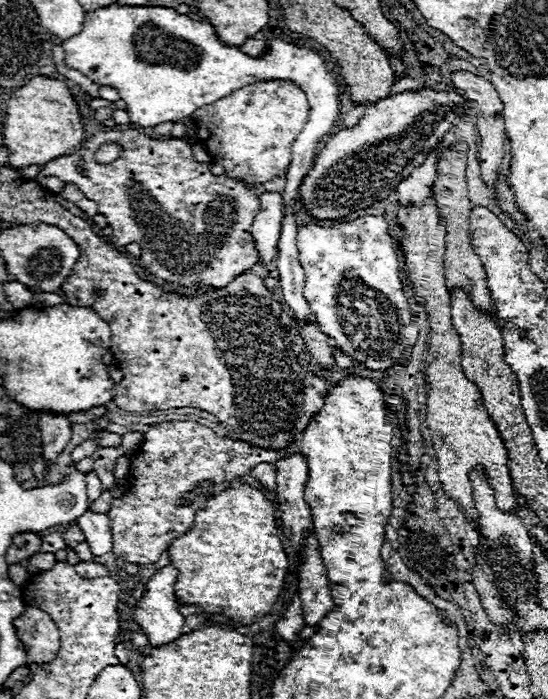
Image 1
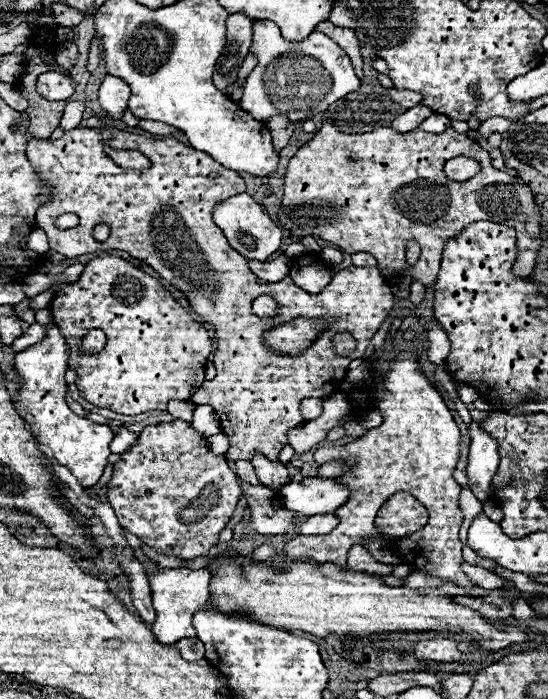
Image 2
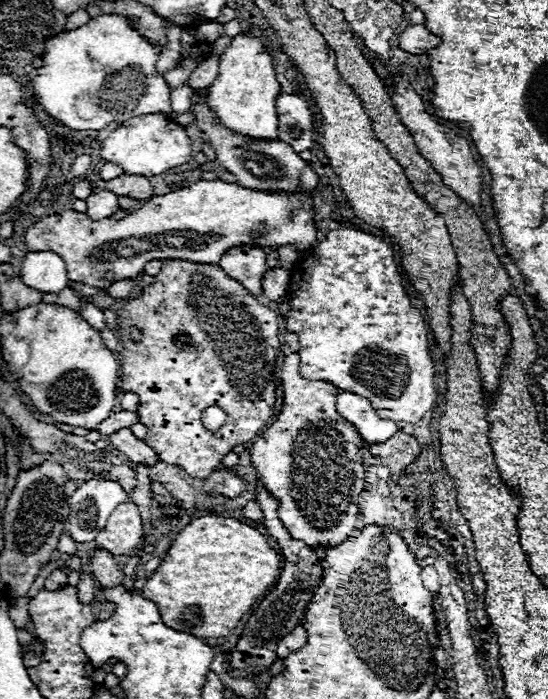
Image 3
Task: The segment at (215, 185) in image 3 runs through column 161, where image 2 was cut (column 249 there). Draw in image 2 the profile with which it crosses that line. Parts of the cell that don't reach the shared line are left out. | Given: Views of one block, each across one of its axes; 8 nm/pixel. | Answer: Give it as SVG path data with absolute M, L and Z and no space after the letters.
M246 192L238 194L238 196L232 196L232 198L224 200L220 206L216 206L214 222L224 232L226 240L230 242L230 246L234 250L238 250L248 260L264 262L264 260L268 260L280 248L282 234L280 234L278 226L270 220L270 216L262 210L262 206L256 204L254 198L248 196Z

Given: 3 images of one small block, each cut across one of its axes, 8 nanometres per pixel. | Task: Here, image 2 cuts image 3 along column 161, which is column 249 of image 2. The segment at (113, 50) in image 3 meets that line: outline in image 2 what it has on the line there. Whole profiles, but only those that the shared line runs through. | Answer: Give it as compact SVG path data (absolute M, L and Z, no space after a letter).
M256 20L250 52L258 58L258 64L246 78L240 108L260 122L294 112L298 118L292 118L292 122L306 122L360 86L346 52L322 32L312 32L302 42L286 42L274 22Z

